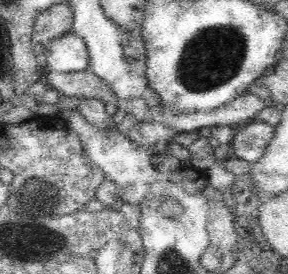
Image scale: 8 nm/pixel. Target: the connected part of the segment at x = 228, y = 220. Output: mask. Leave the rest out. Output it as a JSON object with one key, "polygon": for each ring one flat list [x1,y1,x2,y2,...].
{"polygon":[[206,186,204,190,206,200,210,202,210,212,208,212,208,234,212,246,216,246,222,256,230,254,232,250,238,250,238,238,234,232,234,218,232,212,226,204,224,192,216,190,214,186]]}

